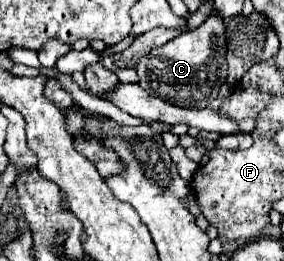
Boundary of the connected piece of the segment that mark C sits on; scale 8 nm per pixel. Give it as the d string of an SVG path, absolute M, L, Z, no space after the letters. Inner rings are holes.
M208 17L200 27L180 33L162 47L154 47L146 57L140 59L136 67L140 75L140 87L176 107L208 107L210 101L218 97L218 91L226 81L228 65L224 29L226 25L218 17Z

